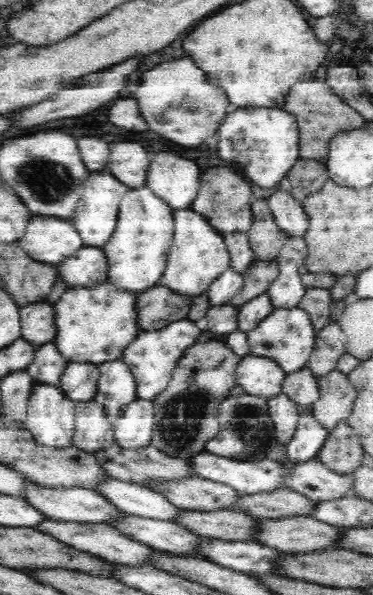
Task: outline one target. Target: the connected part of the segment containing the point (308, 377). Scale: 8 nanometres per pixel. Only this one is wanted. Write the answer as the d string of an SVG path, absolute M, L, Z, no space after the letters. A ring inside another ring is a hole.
M304 366L285 377L282 392L295 400L300 408L300 416L303 416L306 412L310 412L310 408L319 398L317 377L312 374L312 370Z

